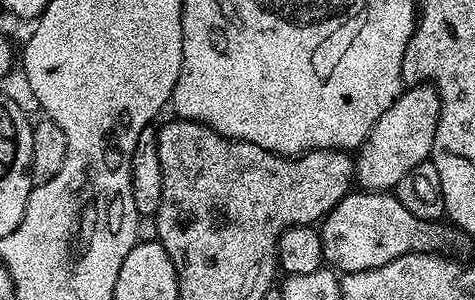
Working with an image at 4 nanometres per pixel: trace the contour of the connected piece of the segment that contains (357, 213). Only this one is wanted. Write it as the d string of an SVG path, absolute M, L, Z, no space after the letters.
M352 191L328 211L321 222L323 256L340 274L369 271L393 263L401 255L442 250L443 229L439 221L426 221L405 211L391 191Z

